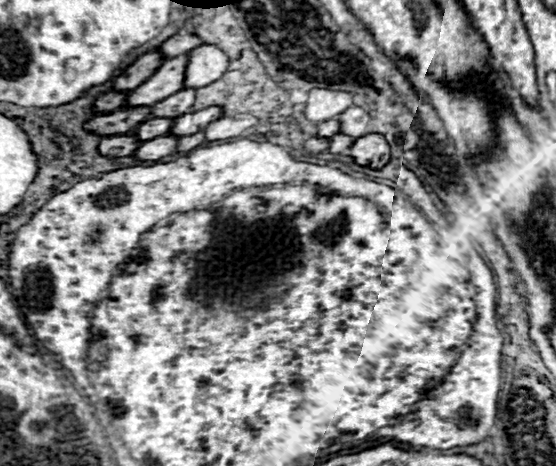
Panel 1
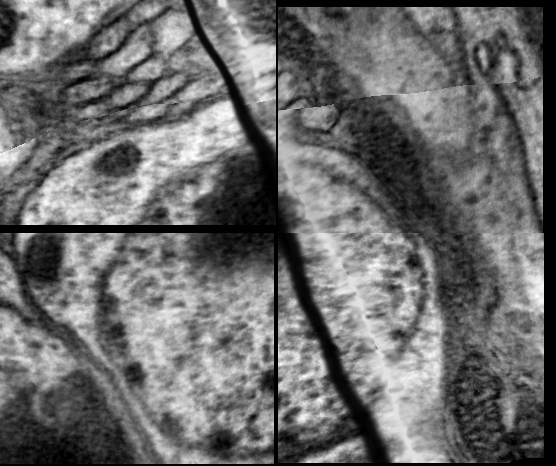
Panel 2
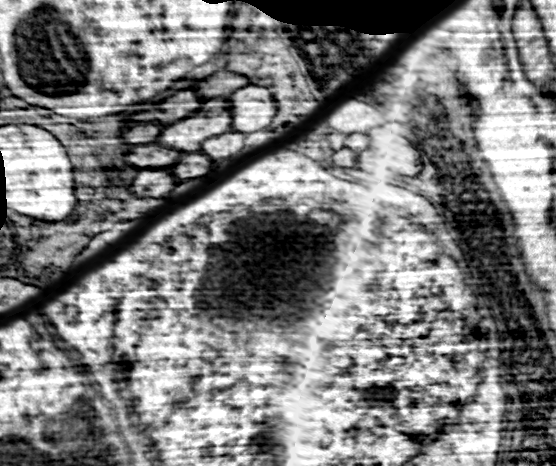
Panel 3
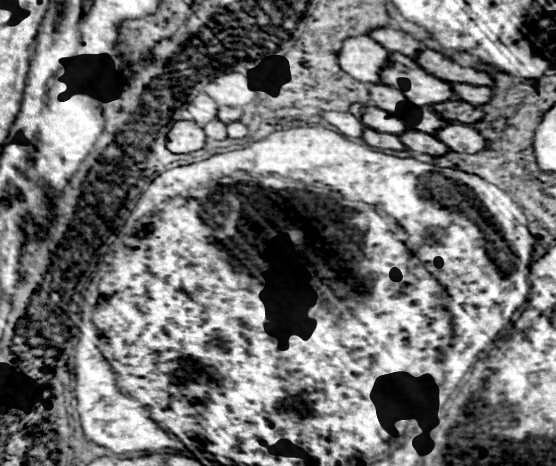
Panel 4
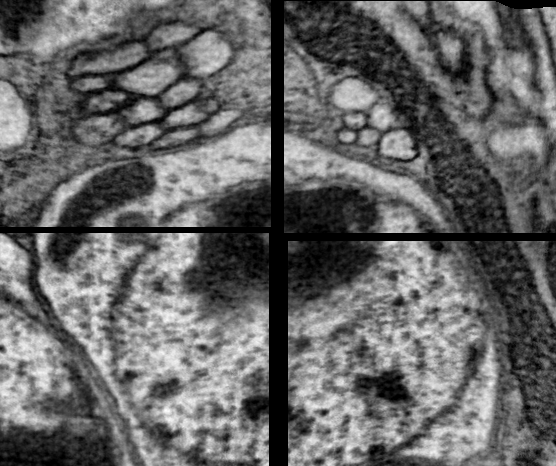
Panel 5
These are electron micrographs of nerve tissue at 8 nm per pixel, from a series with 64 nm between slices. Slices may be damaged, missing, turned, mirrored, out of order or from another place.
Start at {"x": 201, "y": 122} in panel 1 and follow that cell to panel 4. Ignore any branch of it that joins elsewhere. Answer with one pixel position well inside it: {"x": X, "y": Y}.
{"x": 372, "y": 117}

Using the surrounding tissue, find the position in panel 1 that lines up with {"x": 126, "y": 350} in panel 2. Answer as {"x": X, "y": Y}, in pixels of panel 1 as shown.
{"x": 111, "y": 385}

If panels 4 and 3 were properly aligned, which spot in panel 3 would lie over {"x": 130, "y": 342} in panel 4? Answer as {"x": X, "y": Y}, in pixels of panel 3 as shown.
{"x": 445, "y": 375}

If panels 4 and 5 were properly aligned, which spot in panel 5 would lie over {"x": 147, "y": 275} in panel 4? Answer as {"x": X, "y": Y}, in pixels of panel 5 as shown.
{"x": 434, "y": 290}

